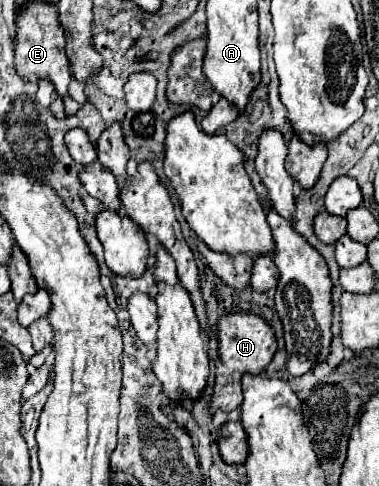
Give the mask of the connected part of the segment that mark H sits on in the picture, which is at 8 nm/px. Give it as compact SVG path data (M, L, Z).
M233 313L225 315L217 323L219 329L219 363L215 367L215 391L209 407L221 411L233 411L243 403L241 393L241 377L243 375L259 375L277 351L277 341L273 329L253 313Z

